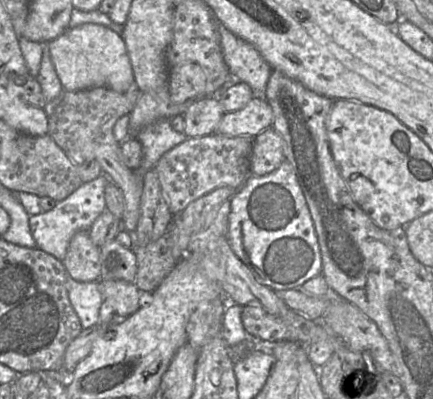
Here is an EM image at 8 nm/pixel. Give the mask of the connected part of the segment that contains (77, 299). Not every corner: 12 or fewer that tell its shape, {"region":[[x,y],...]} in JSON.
{"region":[[69,274],[70,303],[83,329],[99,323],[98,282]]}

